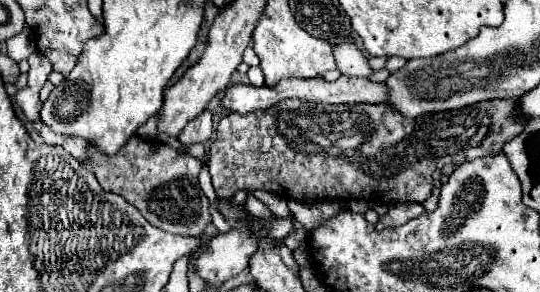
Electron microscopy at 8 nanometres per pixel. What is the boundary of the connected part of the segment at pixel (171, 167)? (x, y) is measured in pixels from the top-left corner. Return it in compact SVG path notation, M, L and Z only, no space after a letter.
M132 137L126 147L122 147L122 153L116 153L114 157L98 153L98 149L94 149L92 145L90 155L90 171L96 175L102 189L126 197L126 201L136 205L136 209L154 227L176 235L200 235L204 233L206 225L212 223L212 215L208 209L210 201L198 185L198 173L202 165L198 159L180 155L176 153L176 149L160 141L140 137Z

